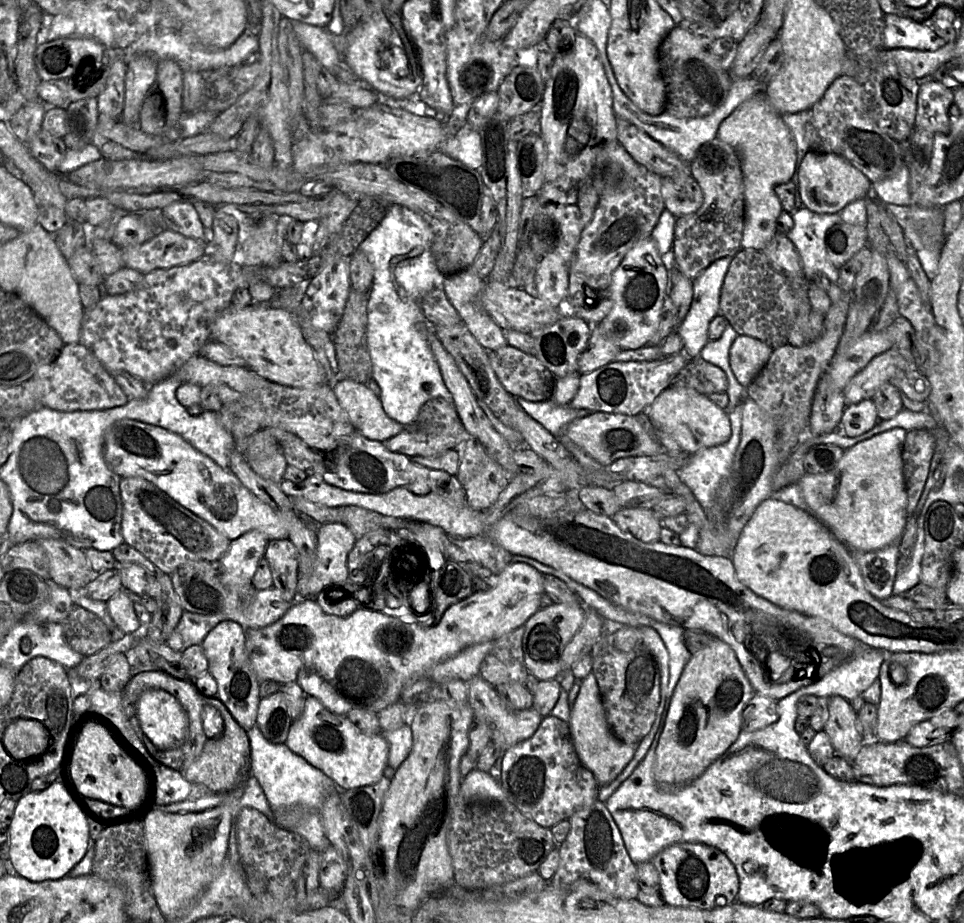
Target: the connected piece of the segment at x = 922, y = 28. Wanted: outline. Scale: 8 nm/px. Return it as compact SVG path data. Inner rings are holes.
M896 14L885 15L883 40L887 49L910 48L920 51L936 51L948 43L928 23Z

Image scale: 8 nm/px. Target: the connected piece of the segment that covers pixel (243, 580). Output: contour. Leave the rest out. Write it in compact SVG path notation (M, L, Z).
M251 530L232 540L227 552L219 560L222 567L221 581L228 585L252 583L269 542L265 534L258 530Z

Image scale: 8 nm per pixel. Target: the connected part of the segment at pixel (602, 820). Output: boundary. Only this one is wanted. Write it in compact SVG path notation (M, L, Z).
M596 800L590 806L575 812L568 820L570 831L558 846L559 864L547 884L567 887L578 879L587 879L618 898L636 899L639 891L636 865L629 857L621 833L605 803Z

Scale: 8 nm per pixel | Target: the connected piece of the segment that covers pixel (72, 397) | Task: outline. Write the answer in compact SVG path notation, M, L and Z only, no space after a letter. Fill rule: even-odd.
M63 344L57 358L31 378L40 383L42 405L61 412L105 410L125 405L130 398L93 353L81 344Z

